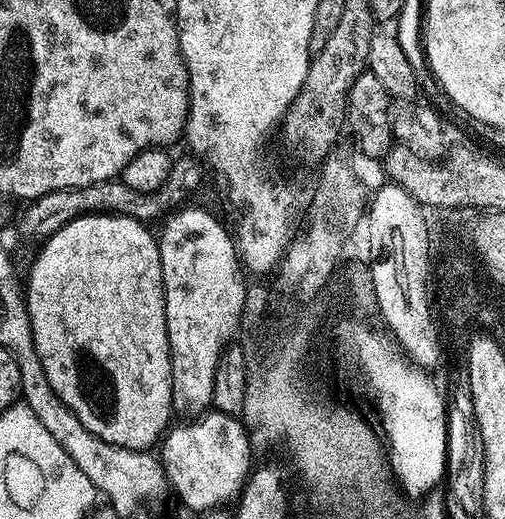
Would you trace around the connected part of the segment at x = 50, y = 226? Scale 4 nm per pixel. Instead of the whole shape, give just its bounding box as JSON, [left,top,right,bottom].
[18,159,200,248]

